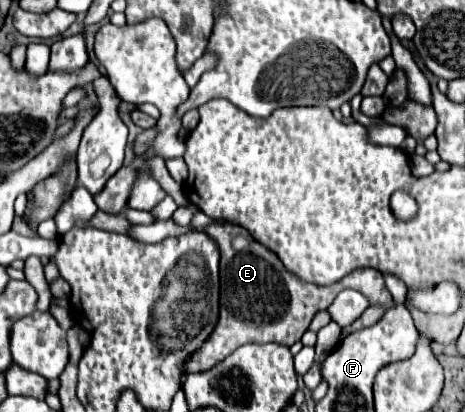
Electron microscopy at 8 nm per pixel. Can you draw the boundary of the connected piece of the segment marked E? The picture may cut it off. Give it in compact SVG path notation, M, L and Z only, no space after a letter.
M210 223L204 227L204 233L208 233L220 249L220 317L212 335L184 363L186 375L212 369L246 343L270 341L286 347L294 345L308 329L312 317L318 311L324 311L342 289L354 289L362 293L368 297L370 305L392 305L392 295L384 285L384 277L376 269L356 269L336 285L320 287L306 283L294 273L286 271L278 255L254 241L242 227L232 223Z

